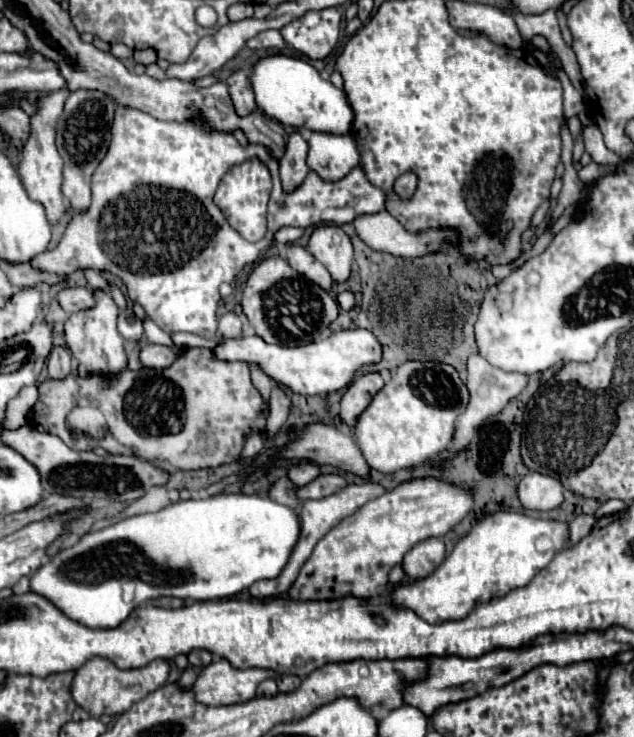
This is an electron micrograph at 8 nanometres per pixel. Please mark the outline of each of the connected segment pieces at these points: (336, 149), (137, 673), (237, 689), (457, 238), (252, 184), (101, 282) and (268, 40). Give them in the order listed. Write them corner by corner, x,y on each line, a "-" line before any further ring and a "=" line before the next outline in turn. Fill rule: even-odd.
313,132
309,138
307,164
325,182
337,182
359,166
359,152
351,134
=
95,656
89,662
85,662
75,678
73,678
73,700
91,712
91,716
101,716
101,714
109,714
109,716
117,716
123,714
125,710
129,710
135,702
143,700
147,694
151,694
153,690
157,690
159,686
165,684
169,676
169,662
167,660
153,660
151,664
143,666
143,668
133,668
133,670
121,670
117,668
113,662
109,662
107,658
=
221,658
201,670
193,684
193,692
197,702
207,706
239,704
251,700
257,692
257,686
267,678
275,678
275,672
263,668
239,670
=
386,209
377,212
377,214
361,214
361,216
357,216
353,220
353,226
355,226
359,238
367,246
371,246
373,250
387,252
387,254
393,254
393,256
403,256
403,258
449,252
449,250
457,250
461,246
461,234
457,230
453,230
453,228
429,228
429,230
421,230
421,232
409,232
=
245,160
241,164
235,164
225,172
225,176
219,182
219,188
215,192
215,204
221,208
227,222
249,242
257,242
265,236
265,214
267,214
267,202
271,194
271,174
267,166
257,160
=
83,270
85,278
87,278
87,286
89,288
99,288
99,290
109,290
109,282
103,278
103,274
99,270
=
265,30
253,38
247,40
247,46
251,50
283,50
285,48
285,42
283,42
283,36
279,30

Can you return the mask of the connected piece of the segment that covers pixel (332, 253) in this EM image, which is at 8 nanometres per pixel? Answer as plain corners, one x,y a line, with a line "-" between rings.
317,226
311,234
307,250
329,270
335,282
345,282
349,278
353,246
349,236
339,226

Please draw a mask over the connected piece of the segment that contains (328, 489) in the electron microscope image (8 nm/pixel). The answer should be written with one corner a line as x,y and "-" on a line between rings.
319,474
313,482
301,486
295,490
299,500
309,500
309,498
325,498
331,494
337,494
347,486
347,480
339,474

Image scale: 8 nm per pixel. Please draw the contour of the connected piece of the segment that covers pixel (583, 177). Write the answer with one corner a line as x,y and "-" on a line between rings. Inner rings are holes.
591,162
578,171
578,177
583,183
588,183
591,180
597,179
600,176
600,166

